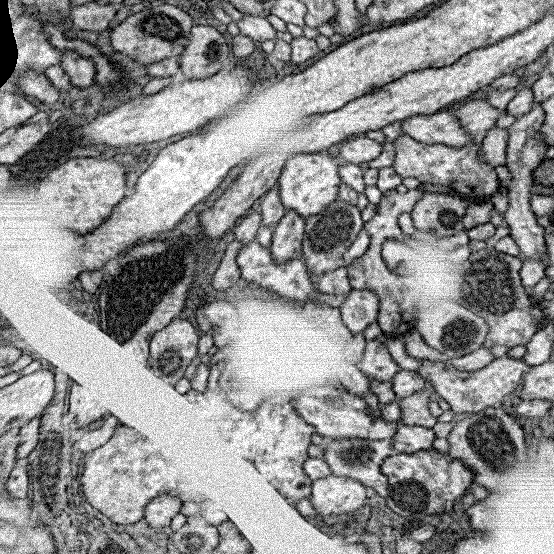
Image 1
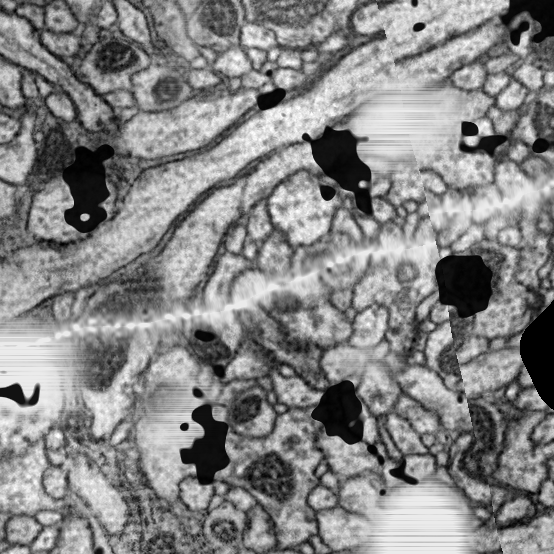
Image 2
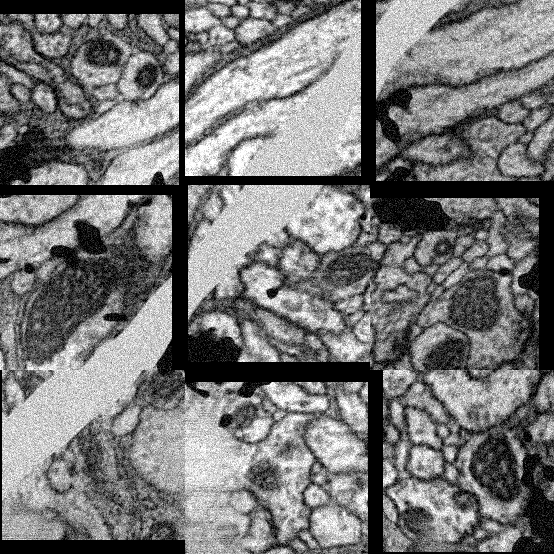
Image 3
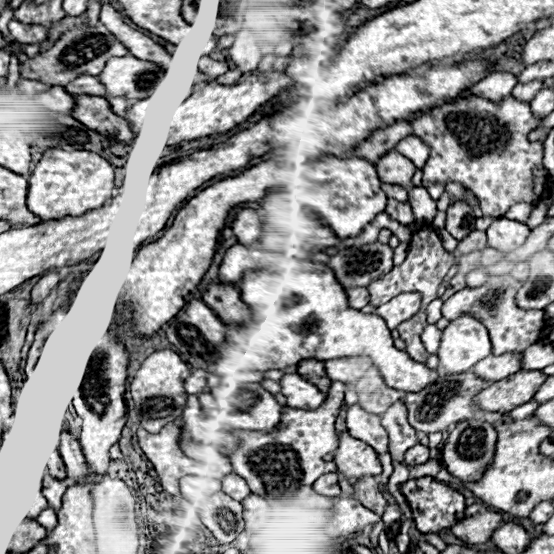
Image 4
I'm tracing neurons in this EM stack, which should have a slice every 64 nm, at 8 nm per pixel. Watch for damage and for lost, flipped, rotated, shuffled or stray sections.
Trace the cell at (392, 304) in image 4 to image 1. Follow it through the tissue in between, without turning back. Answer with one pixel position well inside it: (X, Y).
(362, 308)

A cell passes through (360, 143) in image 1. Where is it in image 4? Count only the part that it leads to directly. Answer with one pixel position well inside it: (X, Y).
(396, 169)

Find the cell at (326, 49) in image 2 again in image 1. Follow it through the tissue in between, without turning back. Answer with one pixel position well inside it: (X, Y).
(363, 1)

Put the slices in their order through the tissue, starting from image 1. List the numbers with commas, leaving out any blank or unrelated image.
1, 3, 2, 4

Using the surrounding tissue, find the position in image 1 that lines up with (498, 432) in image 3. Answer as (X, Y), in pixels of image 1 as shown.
(492, 410)

